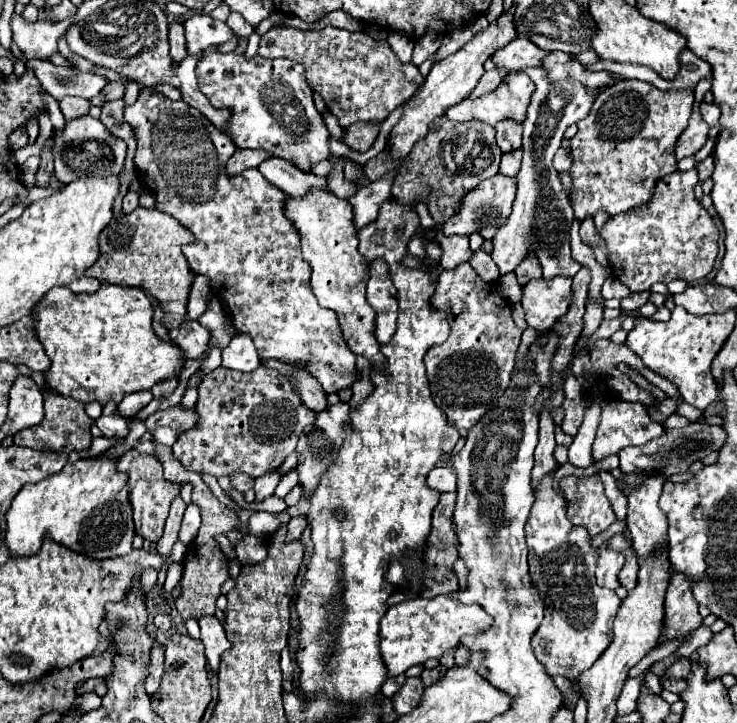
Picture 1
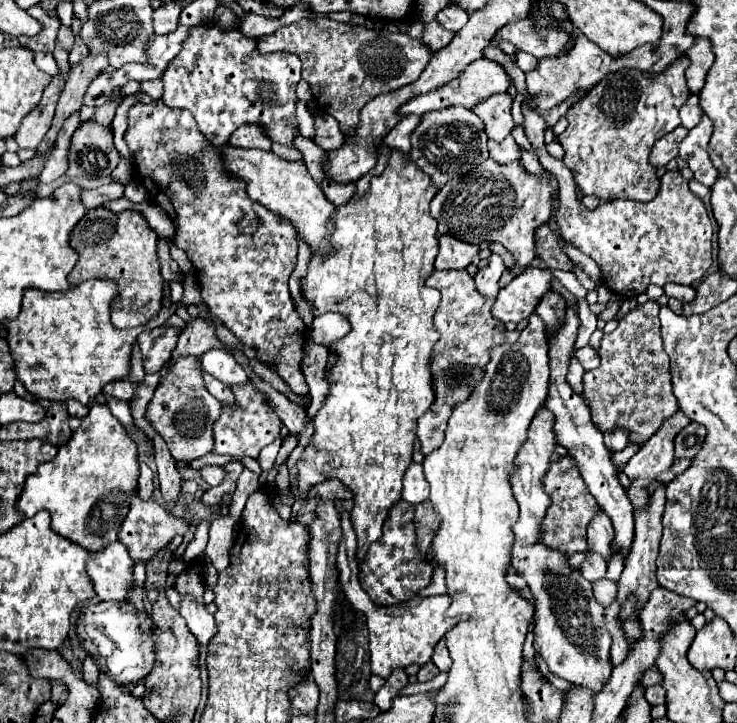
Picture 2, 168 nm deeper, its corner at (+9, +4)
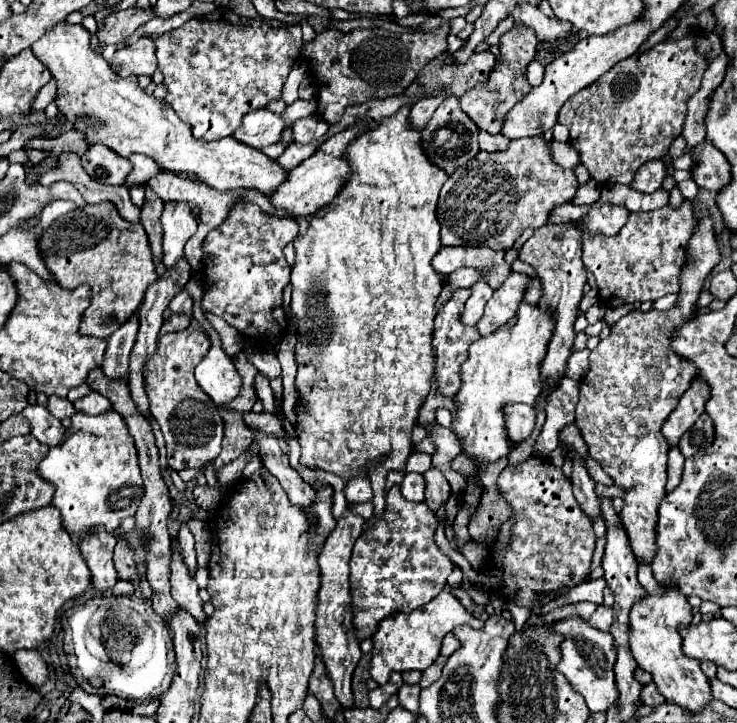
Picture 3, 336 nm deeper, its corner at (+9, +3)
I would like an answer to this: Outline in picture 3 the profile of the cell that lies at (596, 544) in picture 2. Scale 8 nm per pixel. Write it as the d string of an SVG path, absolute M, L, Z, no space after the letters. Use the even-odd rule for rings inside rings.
M564 452L568 458L574 460L574 472L572 472L572 484L574 484L574 496L582 508L582 512L590 518L602 518L600 512L600 500L596 496L596 482L590 478L588 470L584 464L580 464L580 460L576 460L576 456L572 456L572 452Z

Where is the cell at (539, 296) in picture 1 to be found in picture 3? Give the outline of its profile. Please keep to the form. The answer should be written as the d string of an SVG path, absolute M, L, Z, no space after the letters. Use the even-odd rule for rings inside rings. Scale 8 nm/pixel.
M512 272L508 276L508 280L488 300L484 316L476 324L476 328L480 330L482 336L494 334L502 326L506 326L506 322L512 316L516 316L516 310L518 310L520 302L524 300L524 292L526 292L528 284L530 284L530 276L526 276L526 274Z

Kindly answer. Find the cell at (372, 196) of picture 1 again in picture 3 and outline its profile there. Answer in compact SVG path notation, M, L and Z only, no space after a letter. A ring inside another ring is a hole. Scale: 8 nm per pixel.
M428 96L424 100L418 100L410 110L410 128L412 130L424 128L424 124L432 118L434 110L440 106L442 100L444 100L444 96Z

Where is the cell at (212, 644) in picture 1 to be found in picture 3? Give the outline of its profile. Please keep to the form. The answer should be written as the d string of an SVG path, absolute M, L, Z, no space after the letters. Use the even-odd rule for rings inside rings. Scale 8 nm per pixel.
M174 540L172 544L172 576L170 576L170 584L172 584L172 598L178 602L178 606L186 612L190 612L198 624L204 624L208 620L208 616L202 610L202 600L198 596L198 586L194 582L194 578L190 578L186 566L182 564L182 556L178 550L178 544Z

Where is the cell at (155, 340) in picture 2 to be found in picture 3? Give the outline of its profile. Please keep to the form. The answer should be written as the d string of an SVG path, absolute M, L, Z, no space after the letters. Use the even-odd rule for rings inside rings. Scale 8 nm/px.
M172 314L168 320L164 320L164 324L162 324L160 332L158 332L158 338L166 336L166 334L170 334L170 332L180 332L180 330L188 328L188 324L190 324L190 320L188 320L186 316L180 316L180 314Z

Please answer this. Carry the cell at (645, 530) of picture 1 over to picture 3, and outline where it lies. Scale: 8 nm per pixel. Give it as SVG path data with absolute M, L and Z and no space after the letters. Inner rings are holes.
M692 380L692 386L684 392L678 408L668 416L662 426L662 436L670 444L670 448L678 446L682 434L698 420L704 412L704 404L708 400L708 386L700 380Z

